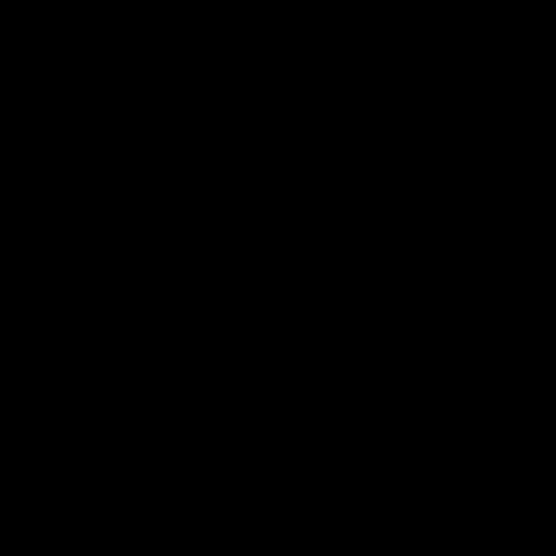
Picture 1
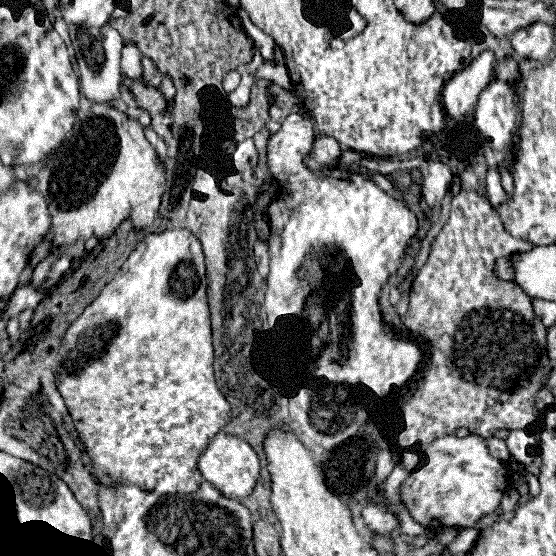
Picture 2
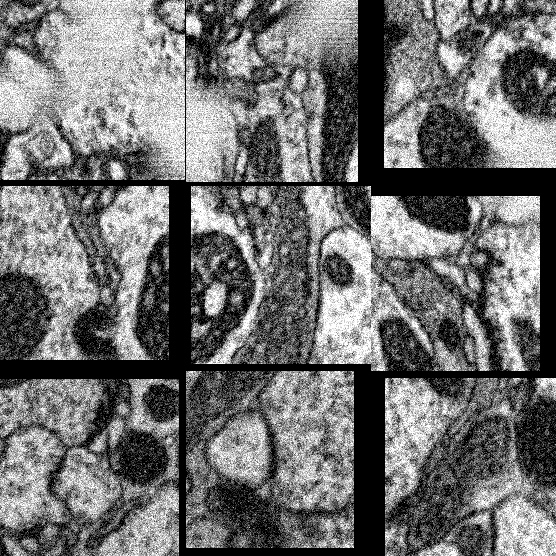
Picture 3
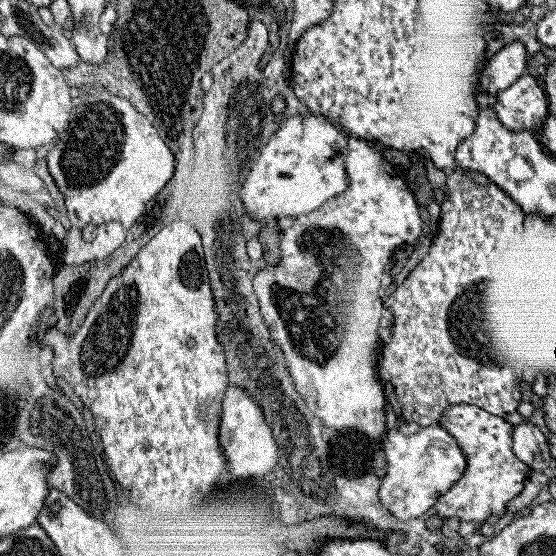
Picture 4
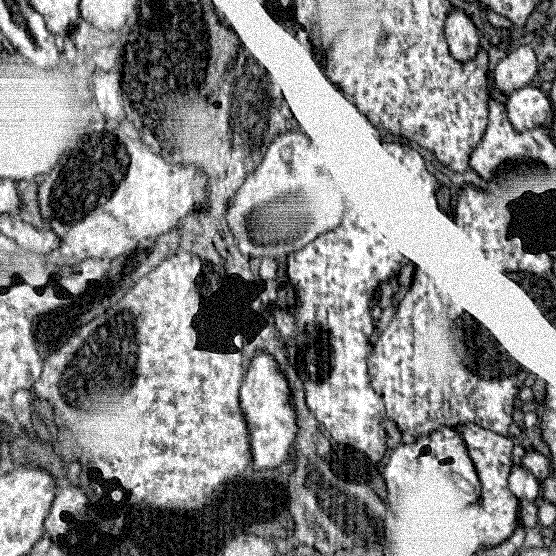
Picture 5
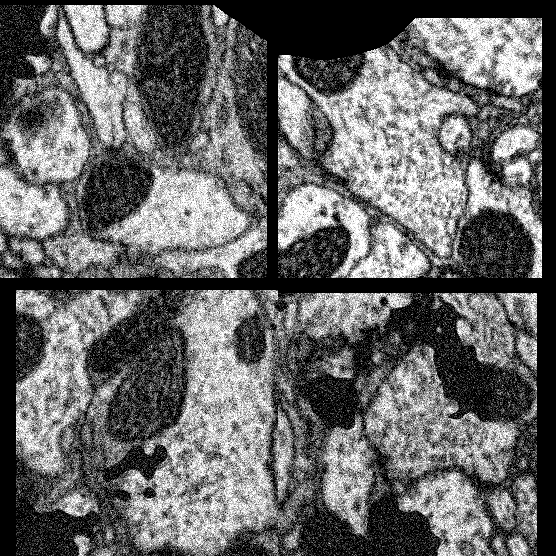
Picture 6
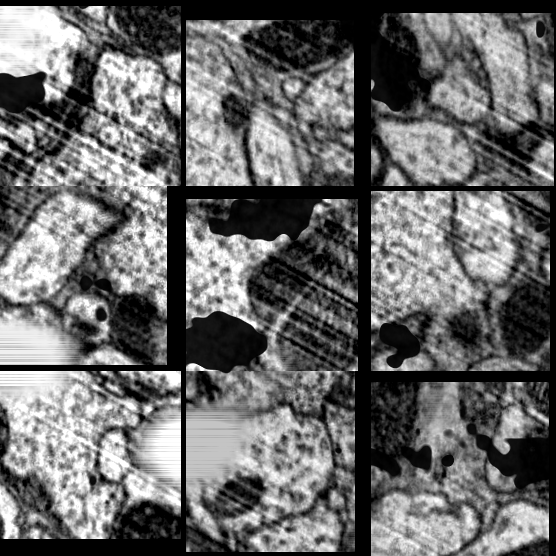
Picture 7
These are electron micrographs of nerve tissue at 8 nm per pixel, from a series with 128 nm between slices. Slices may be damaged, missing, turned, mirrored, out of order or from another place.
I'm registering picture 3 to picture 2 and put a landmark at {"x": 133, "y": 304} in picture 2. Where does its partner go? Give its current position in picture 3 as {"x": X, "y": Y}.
{"x": 378, "y": 310}

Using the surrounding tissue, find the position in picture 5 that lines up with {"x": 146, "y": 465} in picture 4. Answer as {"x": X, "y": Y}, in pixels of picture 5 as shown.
{"x": 147, "y": 468}

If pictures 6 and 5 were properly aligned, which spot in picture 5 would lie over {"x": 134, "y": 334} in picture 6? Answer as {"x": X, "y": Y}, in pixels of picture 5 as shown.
{"x": 85, "y": 307}

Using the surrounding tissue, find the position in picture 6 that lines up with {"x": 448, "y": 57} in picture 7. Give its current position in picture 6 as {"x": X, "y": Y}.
{"x": 56, "y": 111}

